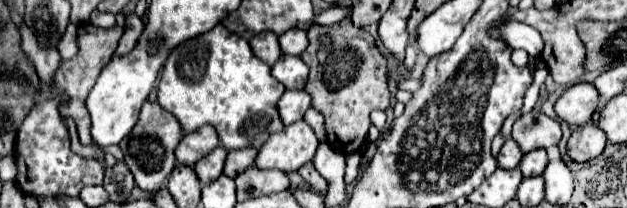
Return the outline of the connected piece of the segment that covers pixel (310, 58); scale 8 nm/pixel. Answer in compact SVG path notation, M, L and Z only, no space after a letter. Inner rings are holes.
M344 19L330 27L322 27L314 23L308 29L307 37L309 45L302 53L302 59L310 65L310 77L306 83L306 91L312 95L312 107L320 111L326 119L328 143L334 149L344 149L346 153L352 153L352 149L356 149L352 147L356 137L358 137L358 149L366 141L368 129L372 125L370 111L390 107L386 59L376 47L374 37L360 27L354 27L350 19ZM322 35L330 35L330 45L320 43ZM324 75L326 75L326 81L324 81ZM326 83L338 89L330 89Z

